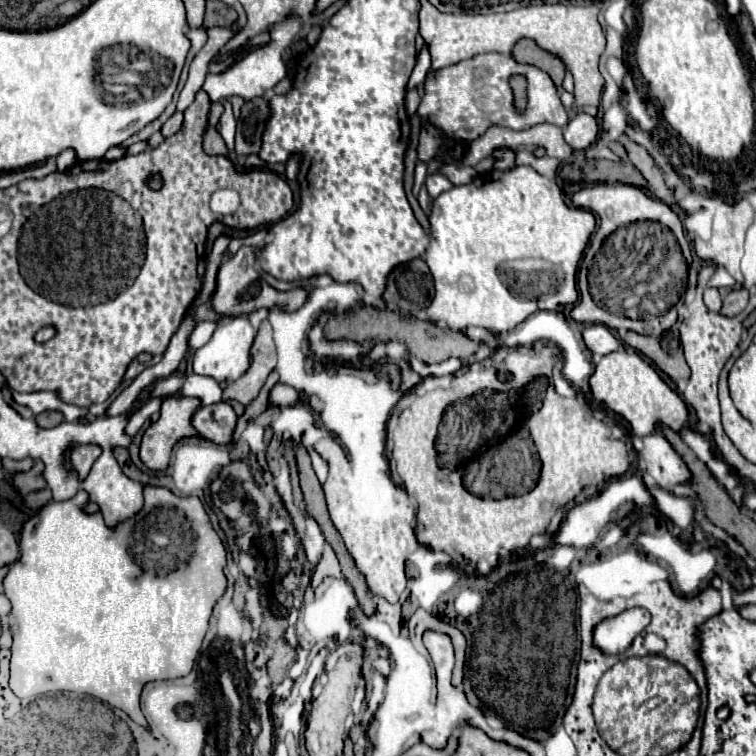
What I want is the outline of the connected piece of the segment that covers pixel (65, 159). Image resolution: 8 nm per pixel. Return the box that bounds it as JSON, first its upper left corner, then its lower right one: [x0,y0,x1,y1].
[56,149,77,171]

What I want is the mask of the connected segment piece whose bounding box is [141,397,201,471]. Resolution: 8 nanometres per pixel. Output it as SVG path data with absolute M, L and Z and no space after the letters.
M171 397L161 405L161 419L157 419L143 435L141 461L151 471L165 471L177 441L185 437L201 437L191 425L191 417L201 409L197 397Z

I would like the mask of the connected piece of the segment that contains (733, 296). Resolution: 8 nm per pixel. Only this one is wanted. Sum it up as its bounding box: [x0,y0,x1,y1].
[719,289,749,317]

